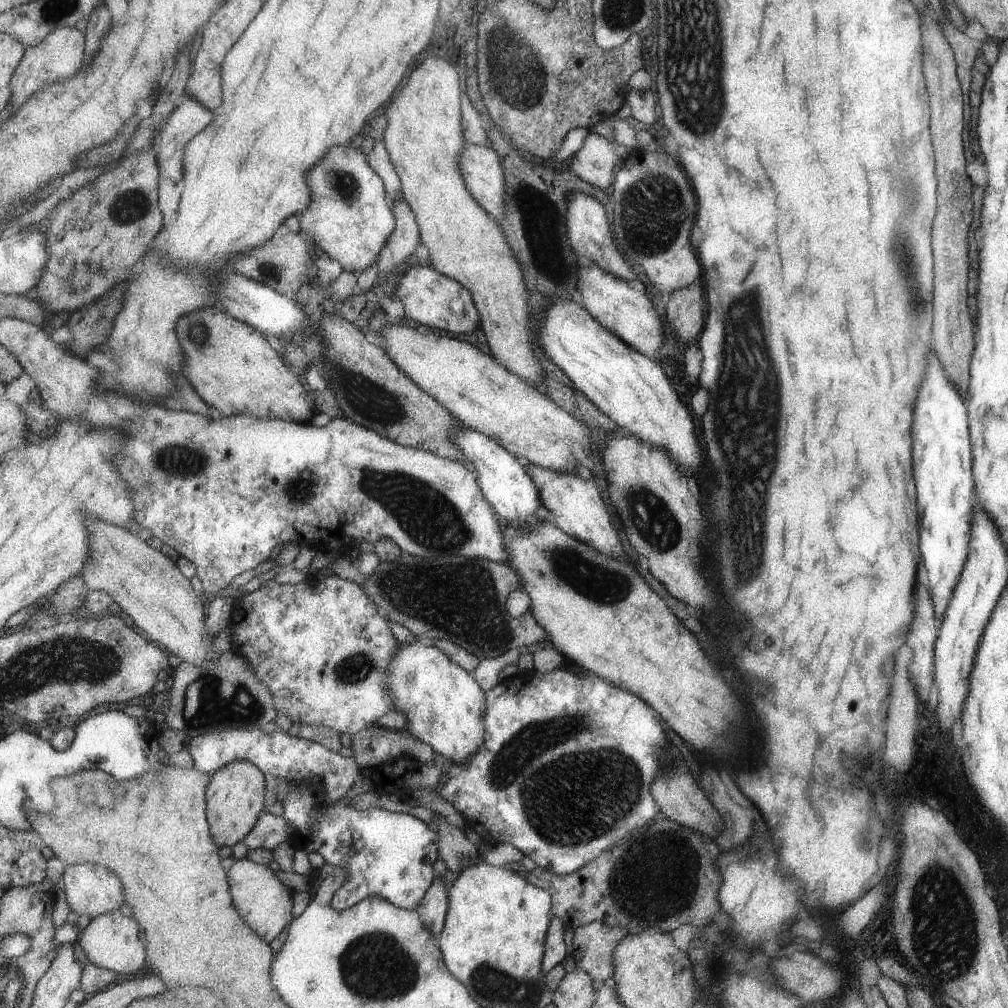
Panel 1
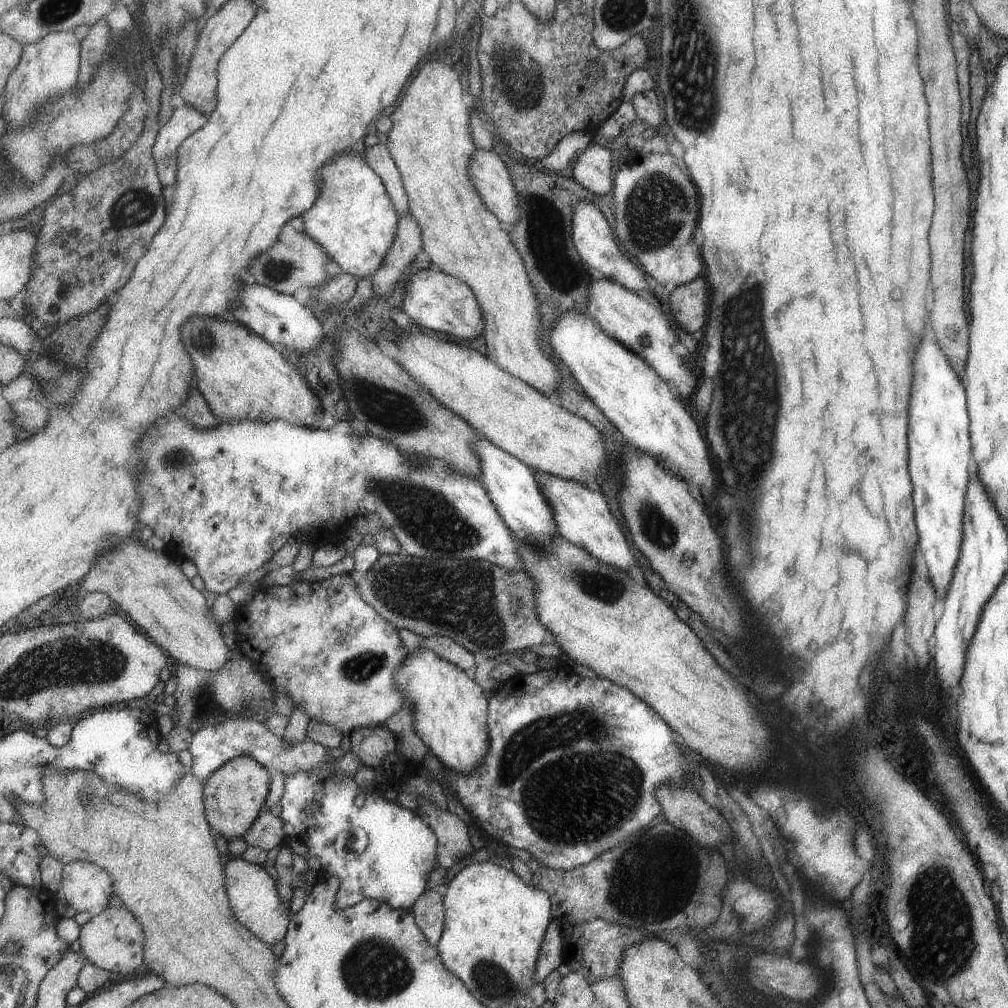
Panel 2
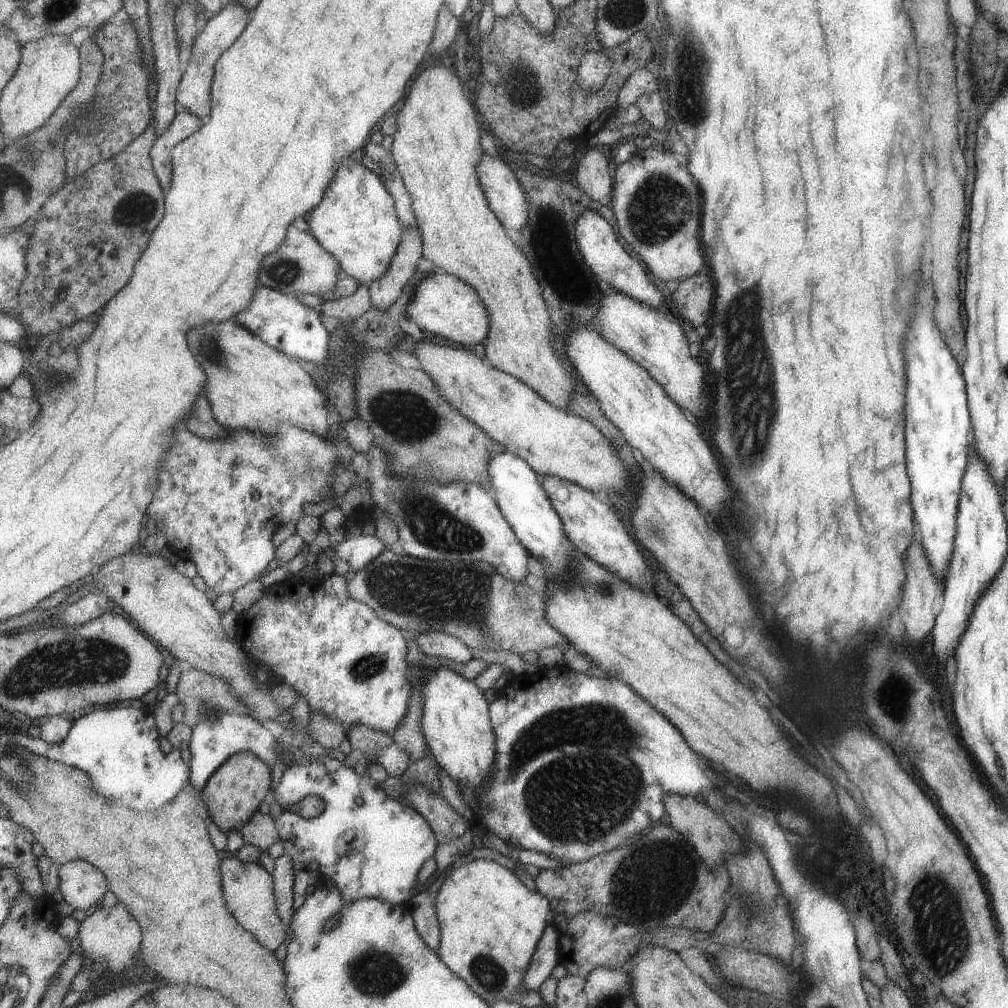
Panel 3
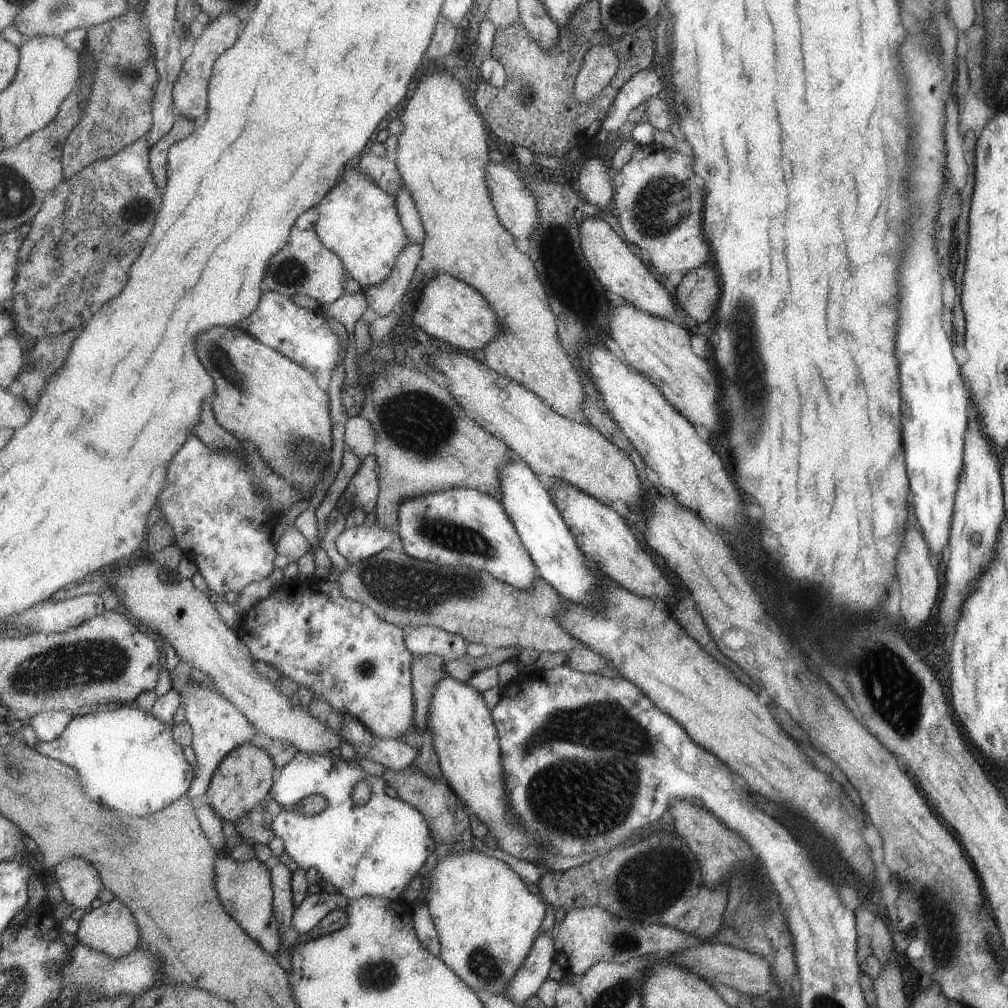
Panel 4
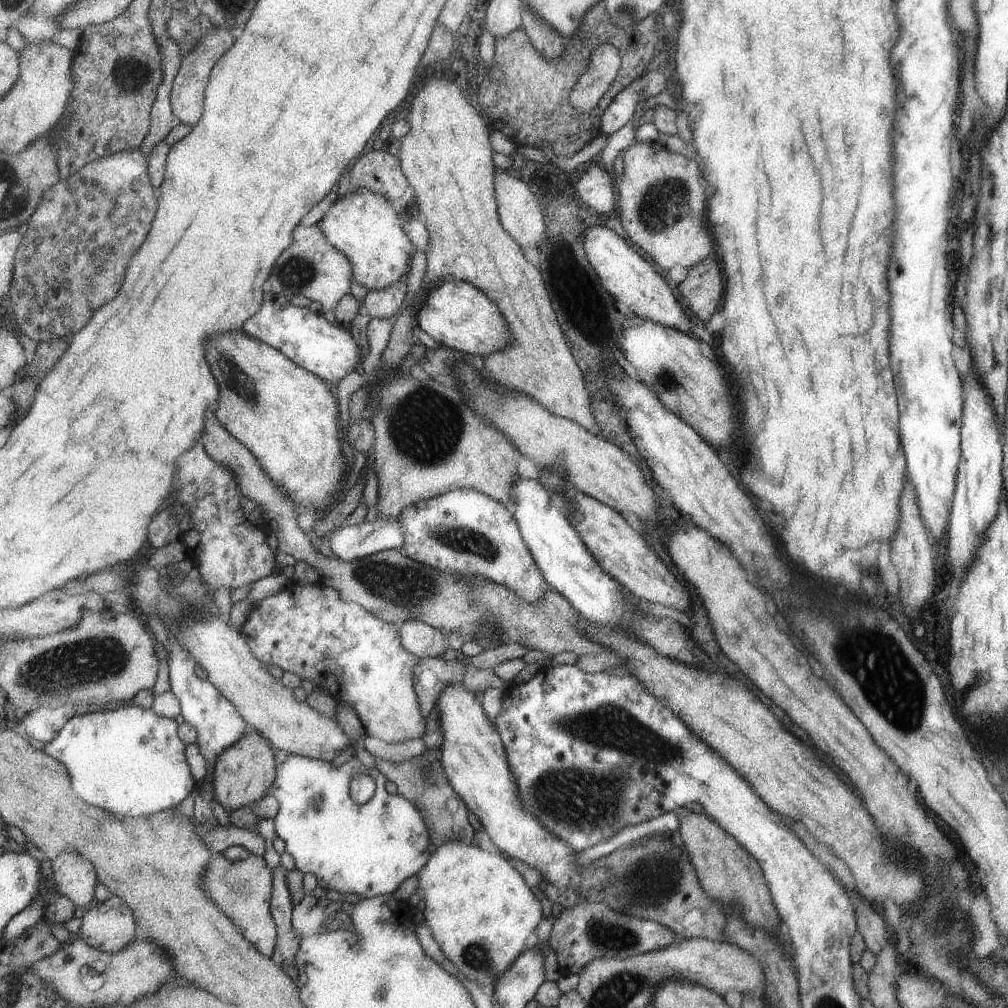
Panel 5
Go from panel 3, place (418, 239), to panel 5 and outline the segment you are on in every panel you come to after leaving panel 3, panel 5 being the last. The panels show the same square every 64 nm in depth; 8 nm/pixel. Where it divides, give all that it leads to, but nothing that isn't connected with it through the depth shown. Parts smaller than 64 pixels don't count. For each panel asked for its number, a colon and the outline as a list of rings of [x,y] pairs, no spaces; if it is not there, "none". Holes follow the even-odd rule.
4: [[[409,244],[407,252],[399,260],[399,268],[395,268],[395,276],[391,276],[389,282],[369,288],[365,292],[367,302],[369,302],[369,312],[373,312],[375,316],[381,316],[381,318],[393,314],[393,308],[397,308],[401,304],[403,296],[407,294],[407,290],[411,286],[415,268],[417,268],[419,260],[423,258],[423,250],[425,248],[421,244]]]
5: [[[401,280],[393,288],[369,292],[365,298],[365,308],[373,320],[393,320],[399,314],[407,298],[407,282]]]

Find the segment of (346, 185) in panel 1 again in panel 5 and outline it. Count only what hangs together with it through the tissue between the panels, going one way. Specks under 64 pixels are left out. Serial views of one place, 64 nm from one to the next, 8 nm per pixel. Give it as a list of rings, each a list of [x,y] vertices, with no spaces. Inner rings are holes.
[[[357,192],[333,202],[323,218],[327,238],[333,246],[343,250],[355,264],[355,280],[369,288],[369,292],[393,288],[407,278],[411,260],[417,250],[405,230],[405,220],[397,212],[397,204],[375,192]]]

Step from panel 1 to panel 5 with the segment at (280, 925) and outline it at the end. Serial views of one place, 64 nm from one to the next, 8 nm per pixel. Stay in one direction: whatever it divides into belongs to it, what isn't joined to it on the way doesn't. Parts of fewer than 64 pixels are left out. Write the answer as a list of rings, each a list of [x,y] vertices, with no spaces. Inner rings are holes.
[[[223,854],[213,856],[203,876],[201,888],[211,900],[223,908],[223,912],[241,928],[243,936],[265,956],[271,956],[277,948],[279,928],[273,916],[273,894],[275,894],[275,870],[271,870],[263,856],[251,854],[247,860],[233,862]]]

